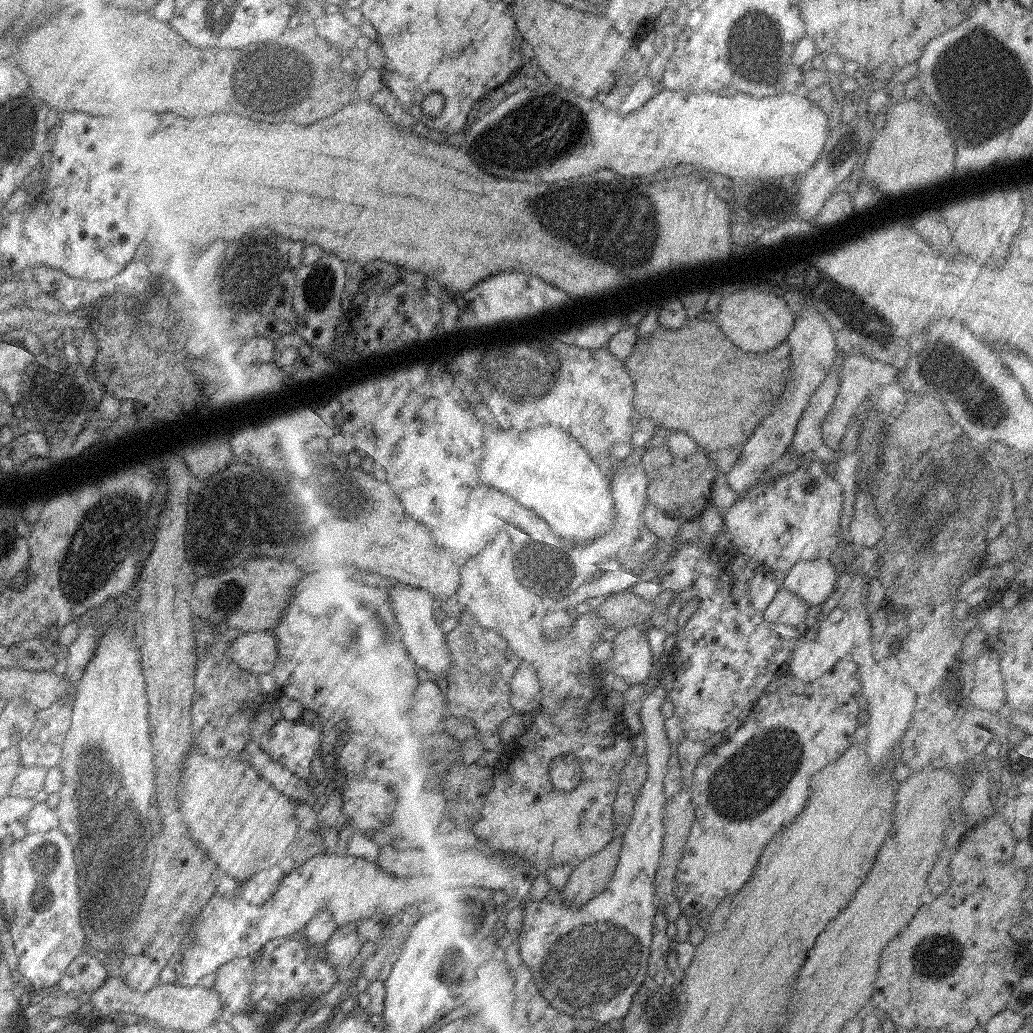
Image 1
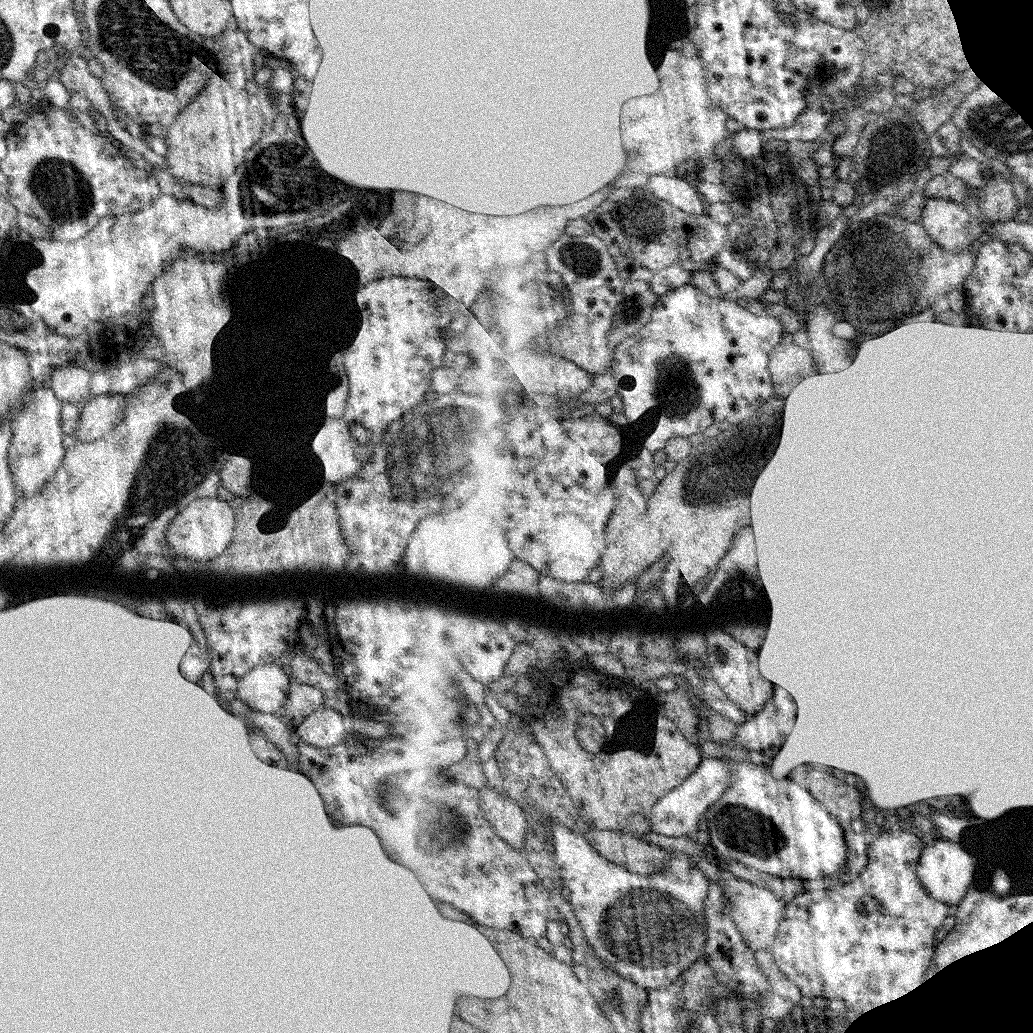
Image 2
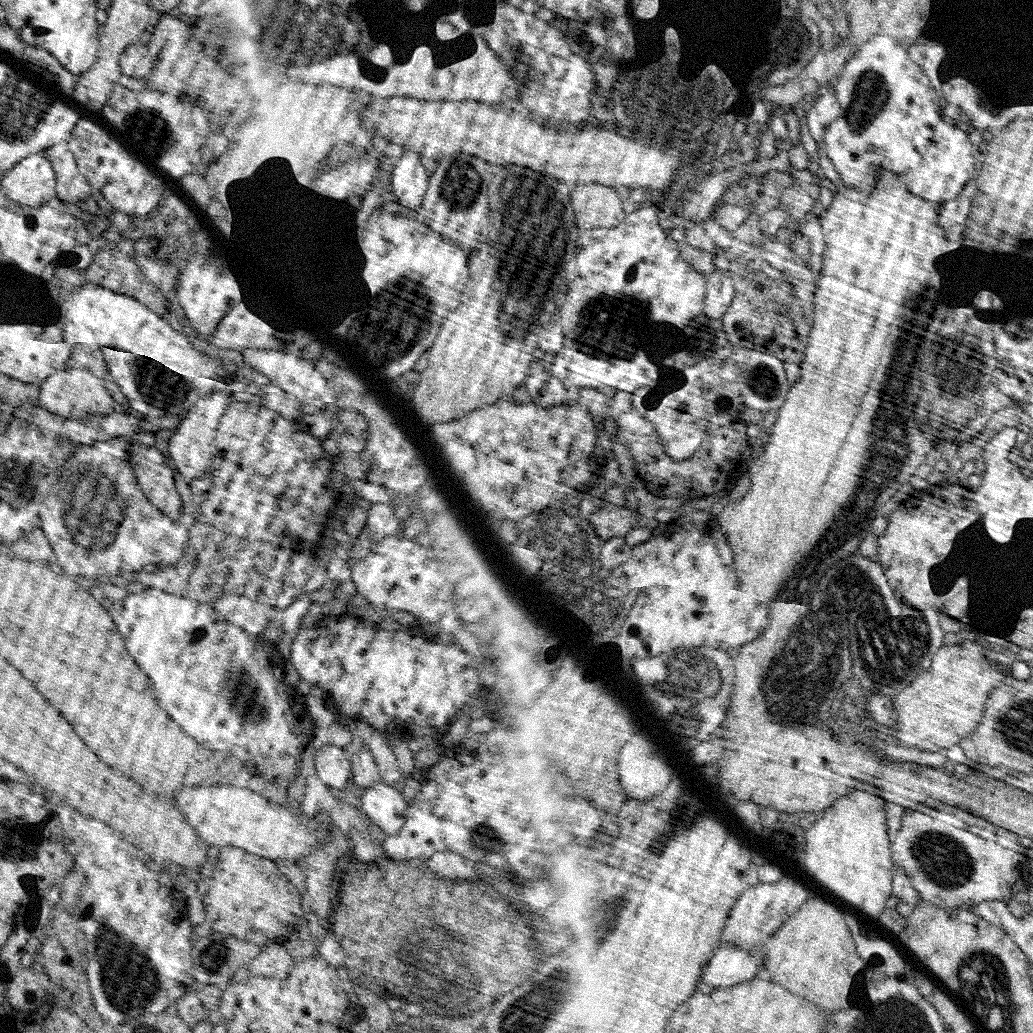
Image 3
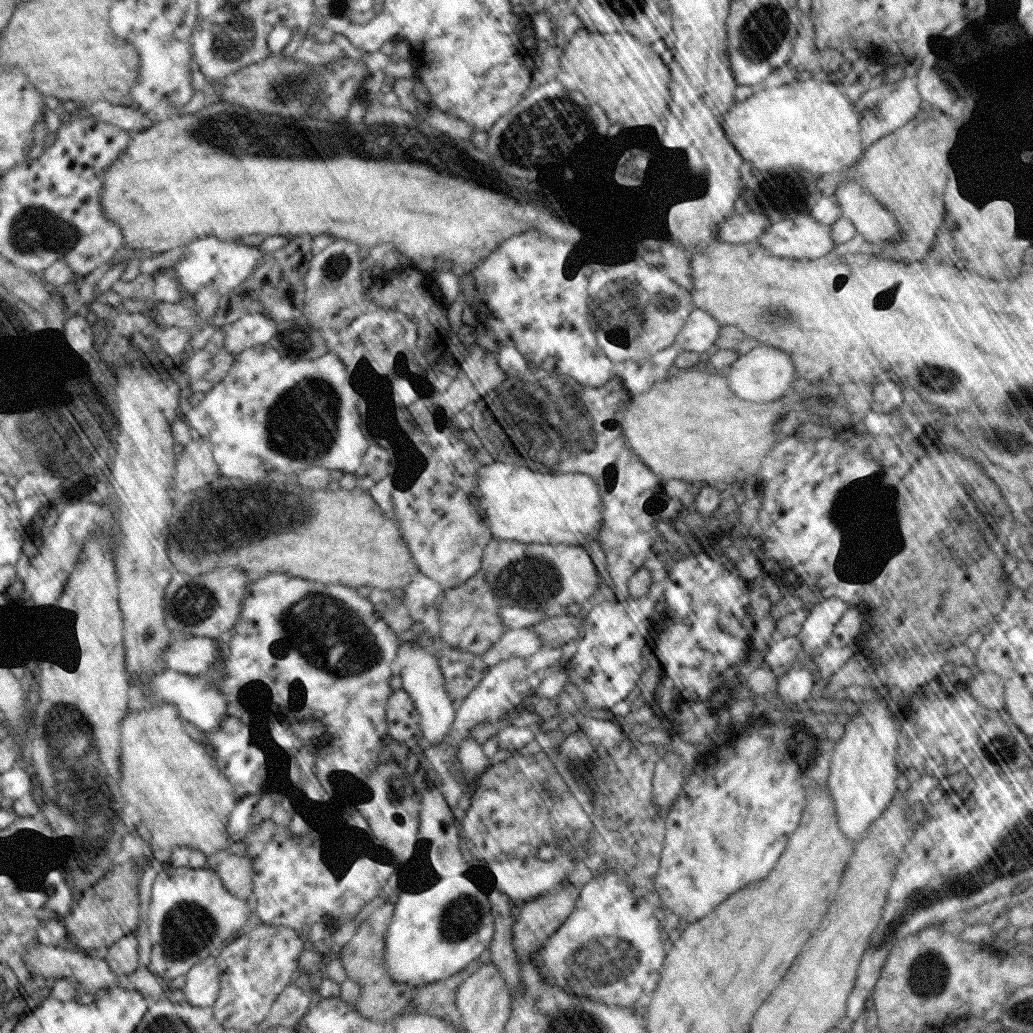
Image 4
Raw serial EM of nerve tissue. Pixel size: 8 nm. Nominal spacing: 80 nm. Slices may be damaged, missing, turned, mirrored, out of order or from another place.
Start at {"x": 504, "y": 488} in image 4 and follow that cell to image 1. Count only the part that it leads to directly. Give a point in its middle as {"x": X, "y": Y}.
{"x": 548, "y": 472}

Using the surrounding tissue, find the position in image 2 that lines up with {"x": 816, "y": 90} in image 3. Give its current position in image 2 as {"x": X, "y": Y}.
{"x": 842, "y": 123}

